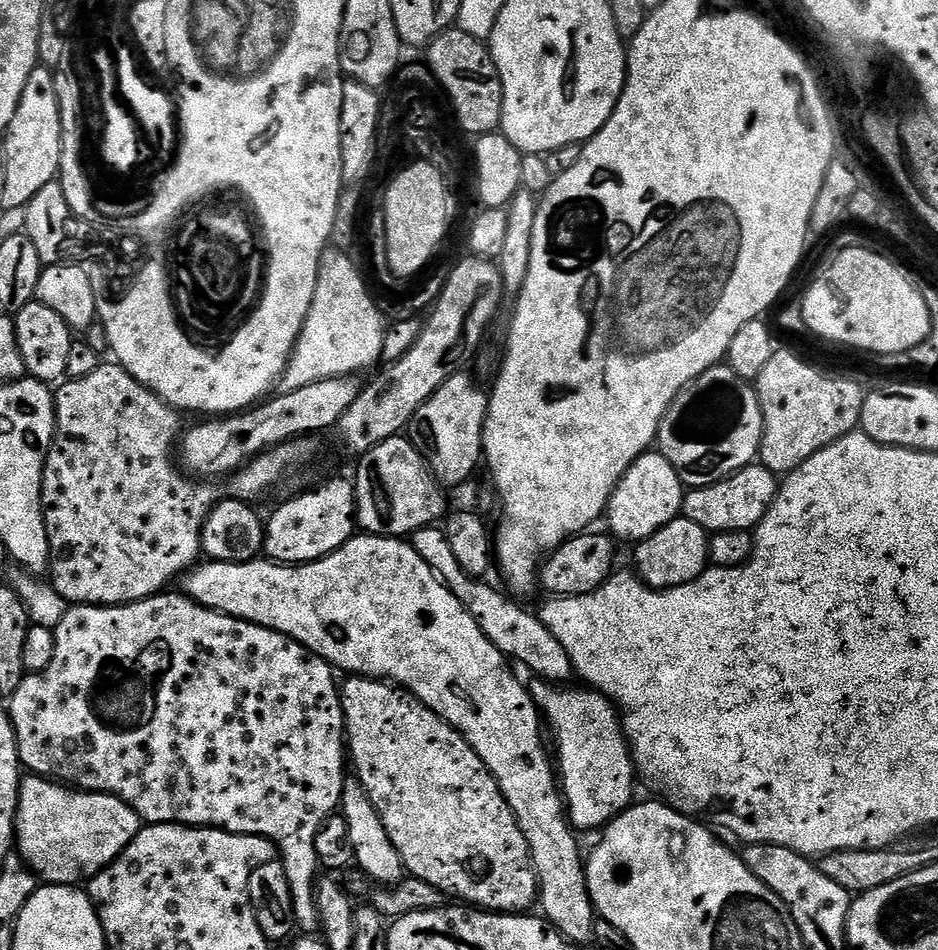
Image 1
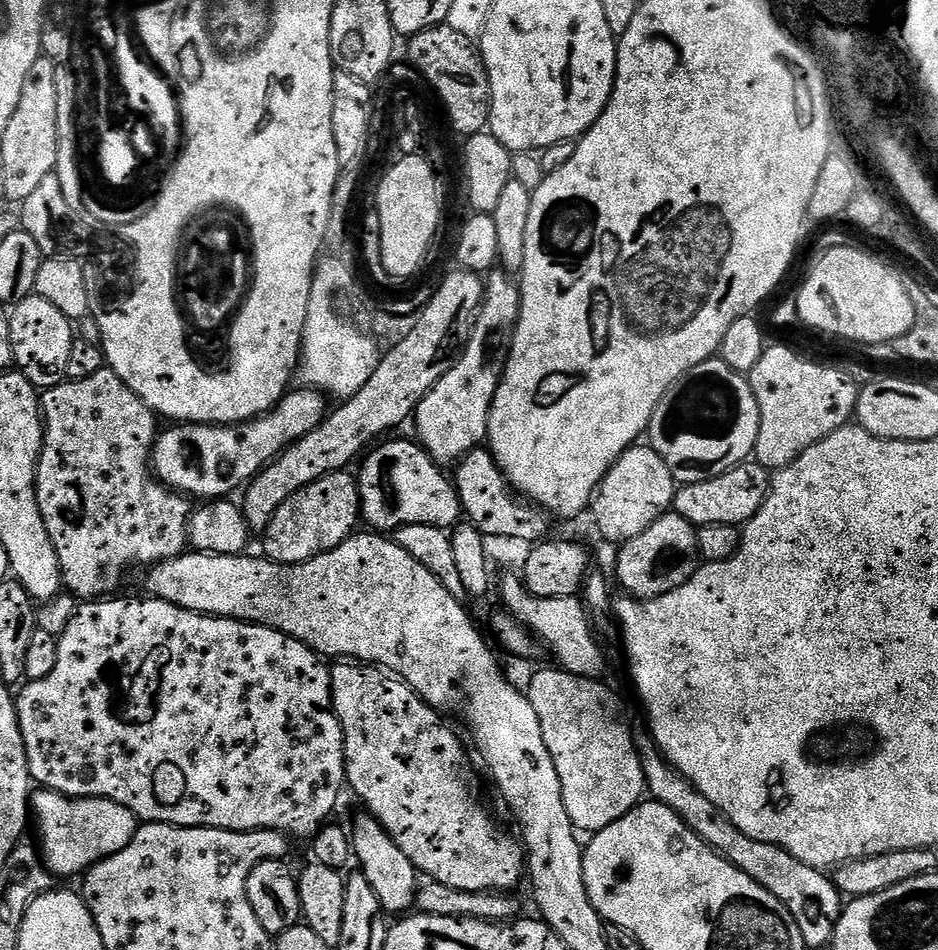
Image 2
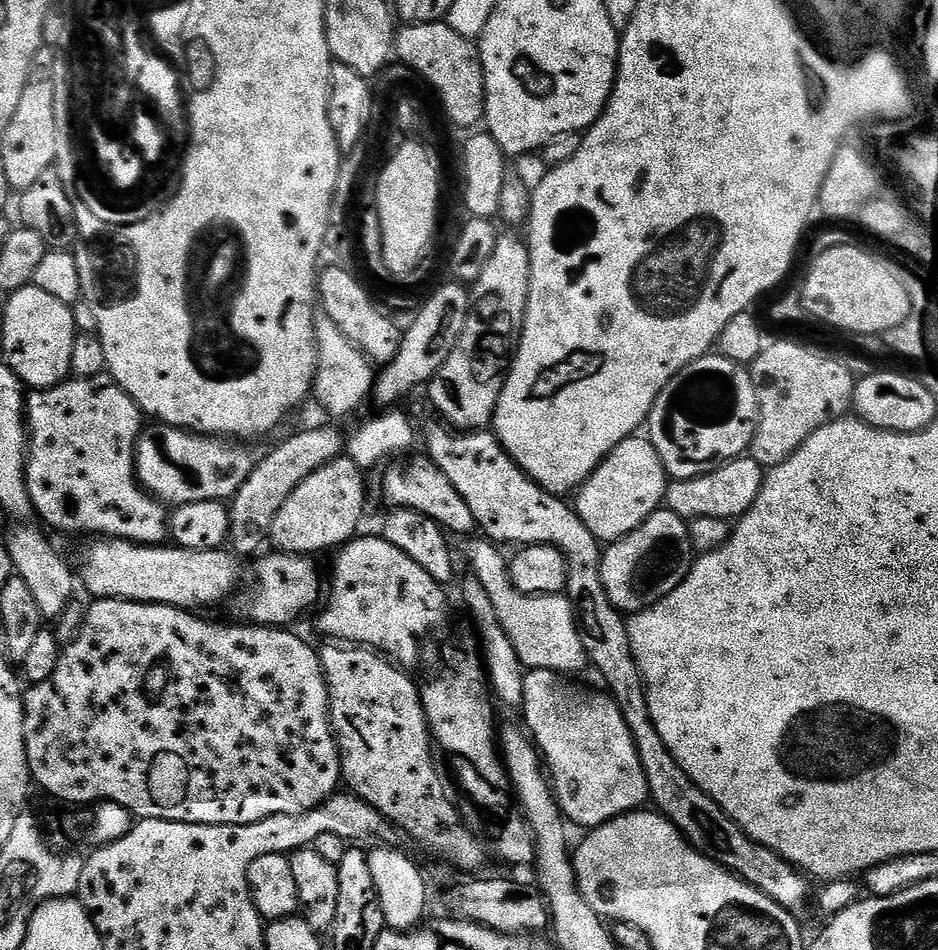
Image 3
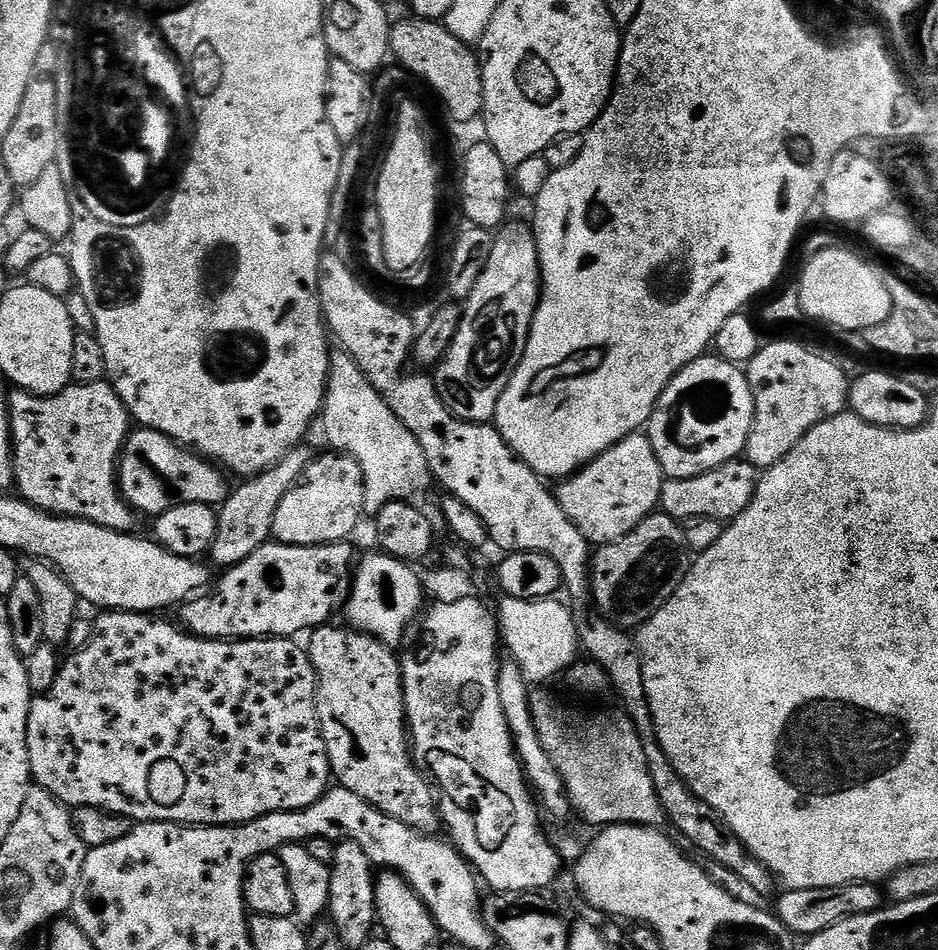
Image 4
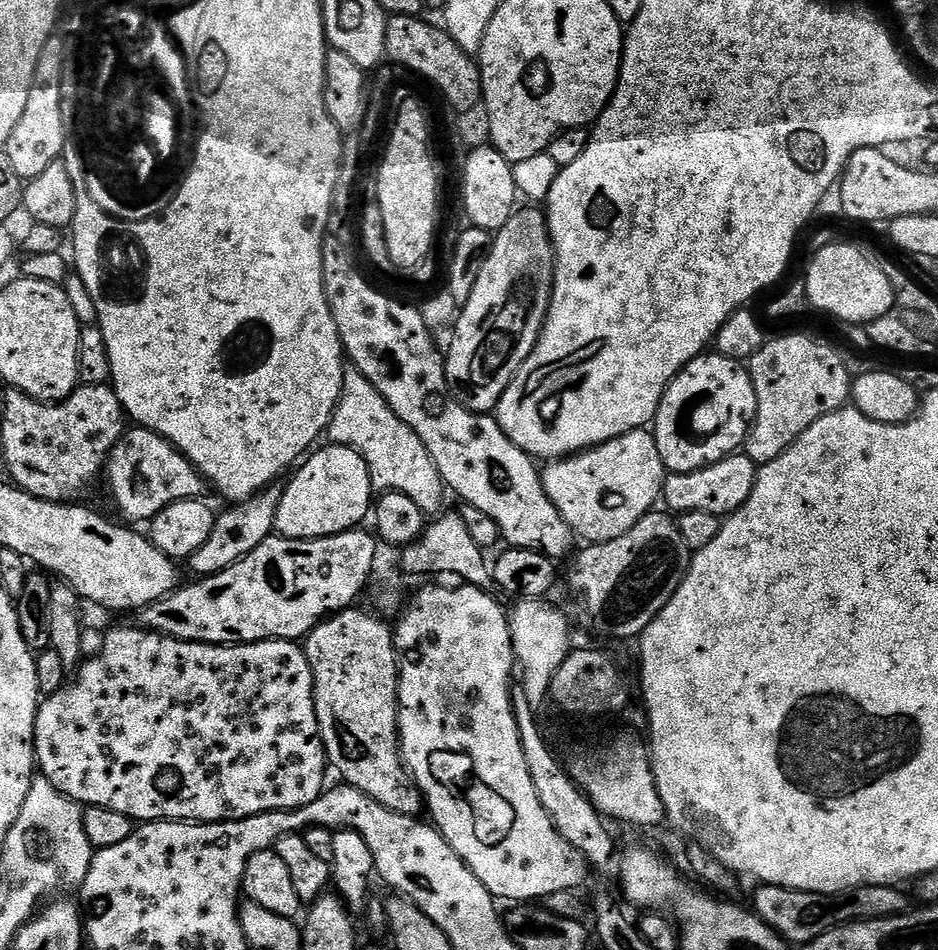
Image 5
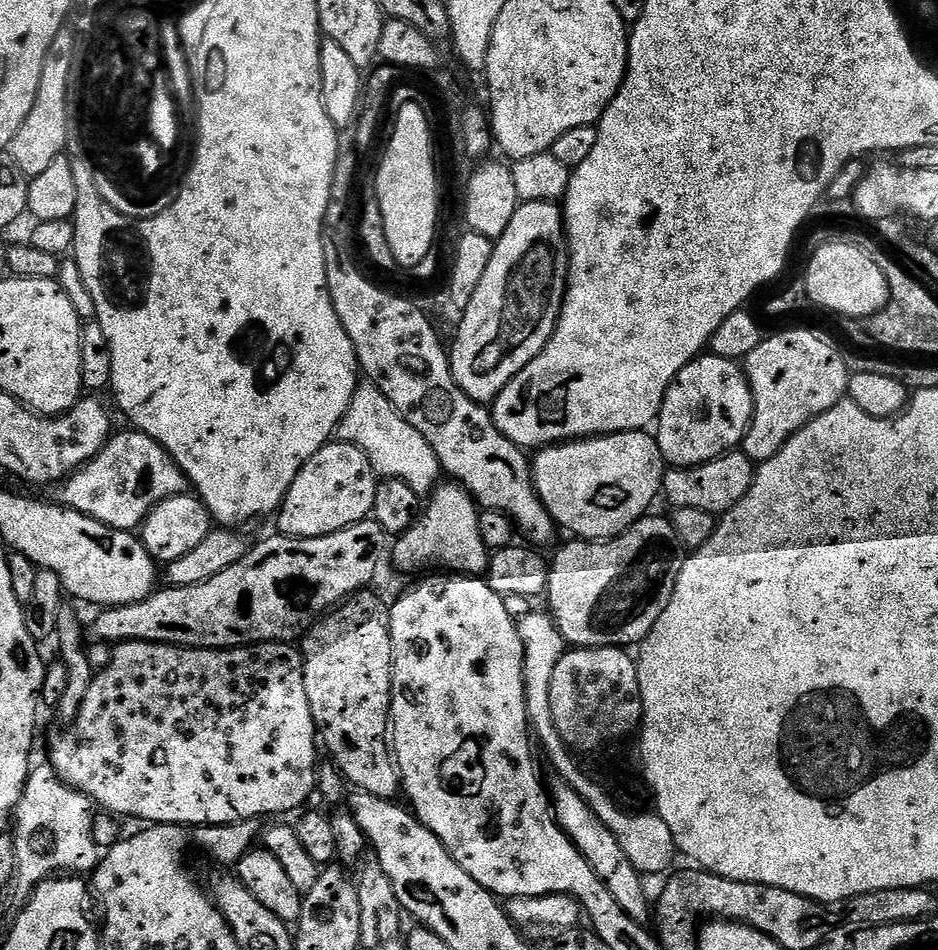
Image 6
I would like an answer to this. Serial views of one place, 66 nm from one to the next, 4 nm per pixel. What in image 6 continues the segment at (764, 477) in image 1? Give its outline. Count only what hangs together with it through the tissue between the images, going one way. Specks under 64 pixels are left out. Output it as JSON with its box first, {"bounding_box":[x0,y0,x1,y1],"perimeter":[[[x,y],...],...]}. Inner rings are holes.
{"bounding_box":[663,450,756,518],"perimeter":[[[742,450],[725,452],[717,460],[705,464],[695,464],[692,468],[669,467],[664,474],[663,499],[672,503],[673,509],[691,506],[693,510],[706,510],[717,518],[730,511],[750,490],[752,480],[756,477],[753,460]]]}

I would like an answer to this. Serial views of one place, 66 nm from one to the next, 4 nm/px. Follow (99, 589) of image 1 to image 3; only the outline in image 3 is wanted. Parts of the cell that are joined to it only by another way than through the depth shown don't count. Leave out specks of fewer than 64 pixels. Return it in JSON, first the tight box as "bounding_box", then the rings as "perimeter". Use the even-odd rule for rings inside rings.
{"bounding_box":[26,378,170,546],"perimeter":[[[69,378],[63,384],[47,390],[36,390],[26,400],[26,427],[30,437],[26,457],[26,475],[28,478],[28,493],[32,498],[32,506],[37,517],[41,516],[52,528],[60,532],[69,532],[72,536],[96,536],[95,538],[111,538],[113,541],[128,541],[131,544],[160,546],[170,536],[170,512],[155,496],[144,491],[136,478],[136,445],[139,444],[145,431],[146,417],[140,407],[111,379],[77,380]]]}

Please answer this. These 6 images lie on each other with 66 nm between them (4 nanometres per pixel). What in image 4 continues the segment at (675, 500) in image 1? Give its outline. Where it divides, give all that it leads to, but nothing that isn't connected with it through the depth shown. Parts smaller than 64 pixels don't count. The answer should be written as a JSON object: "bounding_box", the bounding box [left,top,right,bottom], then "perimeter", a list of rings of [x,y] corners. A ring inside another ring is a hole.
{"bounding_box":[558,434,665,546],"perimeter":[[[633,434],[597,456],[579,472],[567,477],[559,485],[558,499],[562,510],[566,510],[578,530],[582,530],[589,545],[603,546],[621,540],[657,511],[665,479],[647,435]]]}

